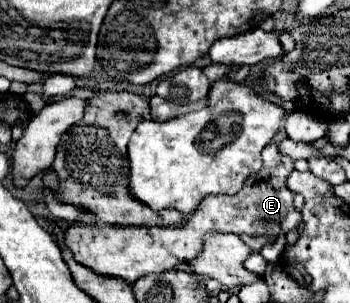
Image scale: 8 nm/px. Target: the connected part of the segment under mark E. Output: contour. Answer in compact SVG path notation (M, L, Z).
M263 152L263 168L259 174L247 178L245 186L235 196L207 196L199 204L199 212L189 216L189 222L179 228L123 228L123 226L85 226L77 224L65 232L65 246L73 258L95 274L121 278L133 284L141 276L173 270L199 254L203 236L209 232L235 232L235 234L287 234L301 222L301 212L293 206L293 192L285 180L293 172L293 160L277 152Z

